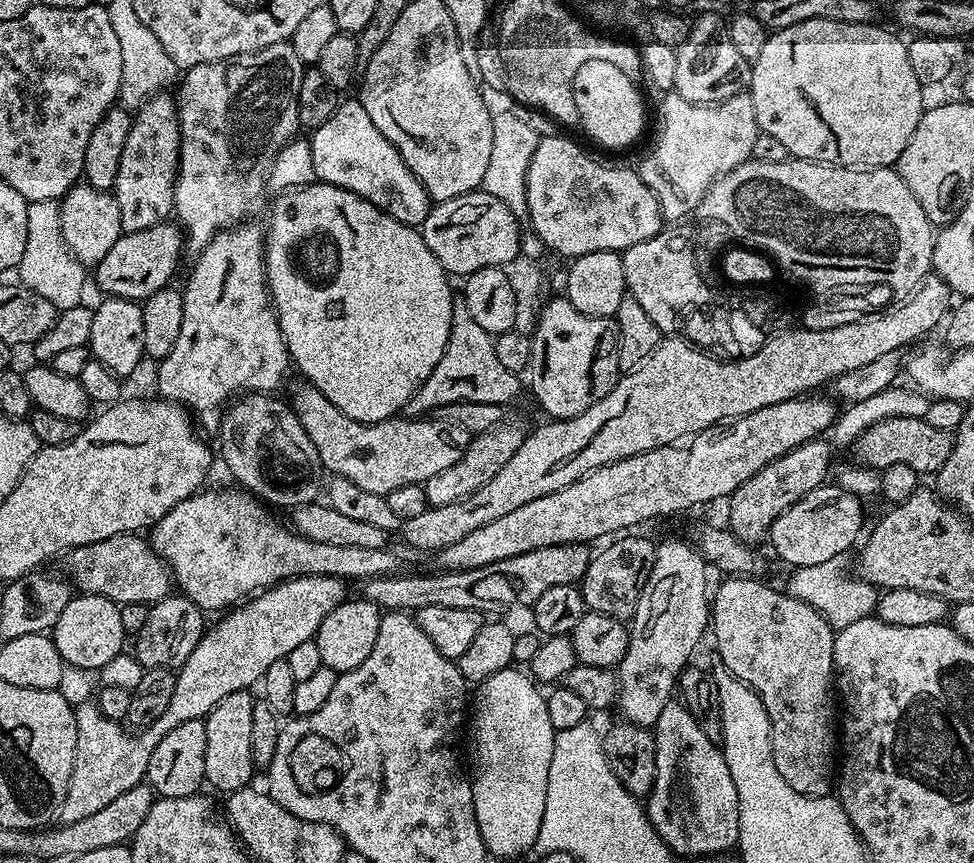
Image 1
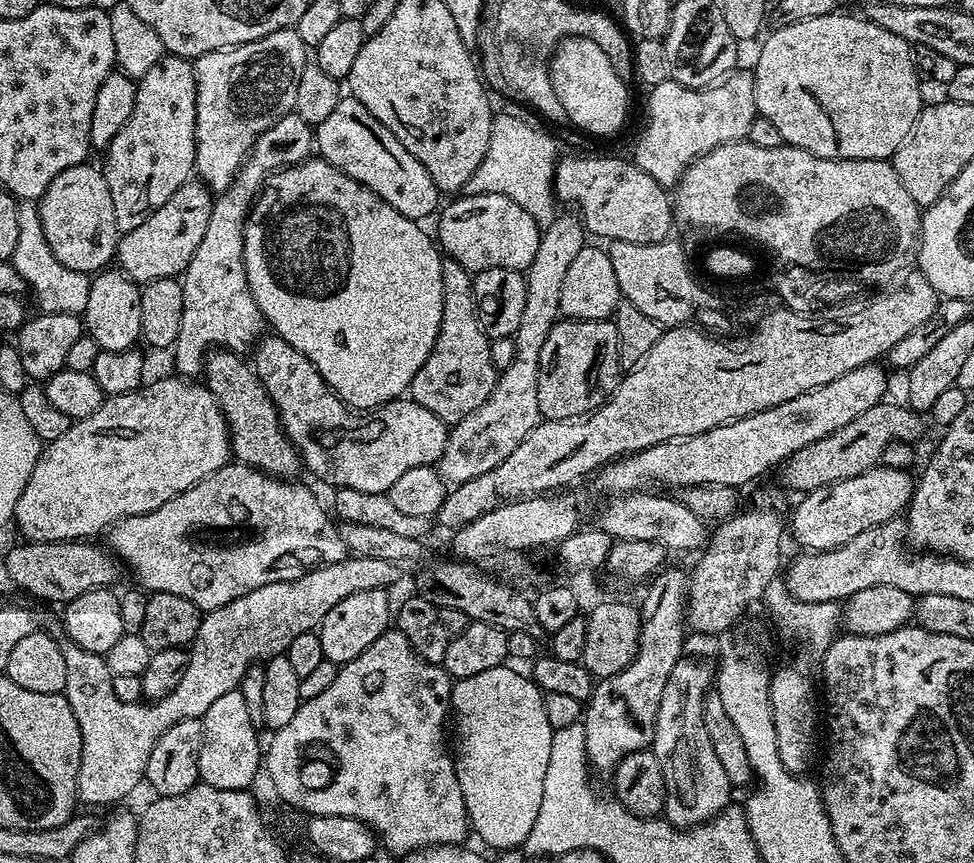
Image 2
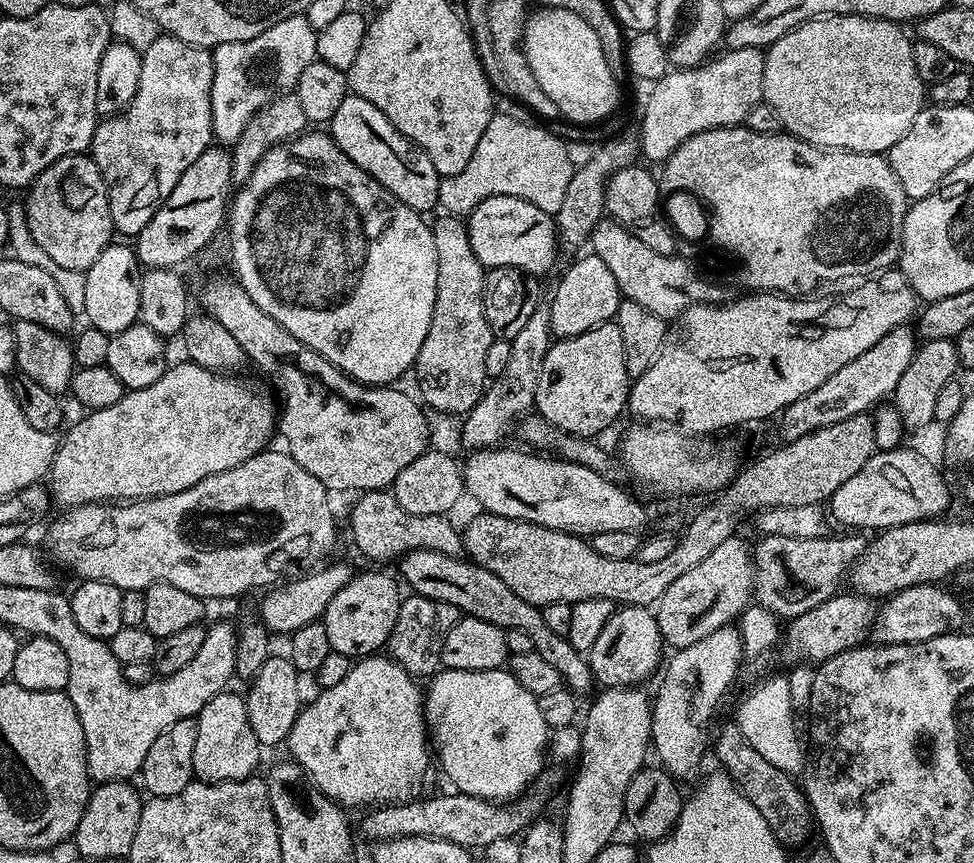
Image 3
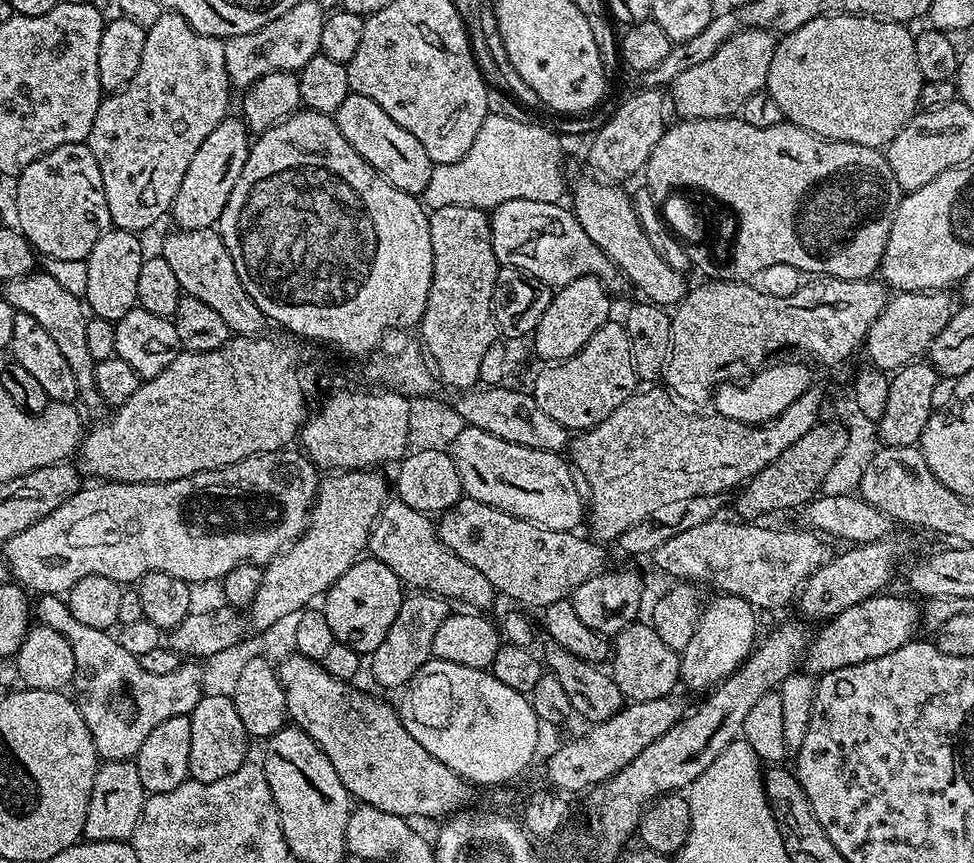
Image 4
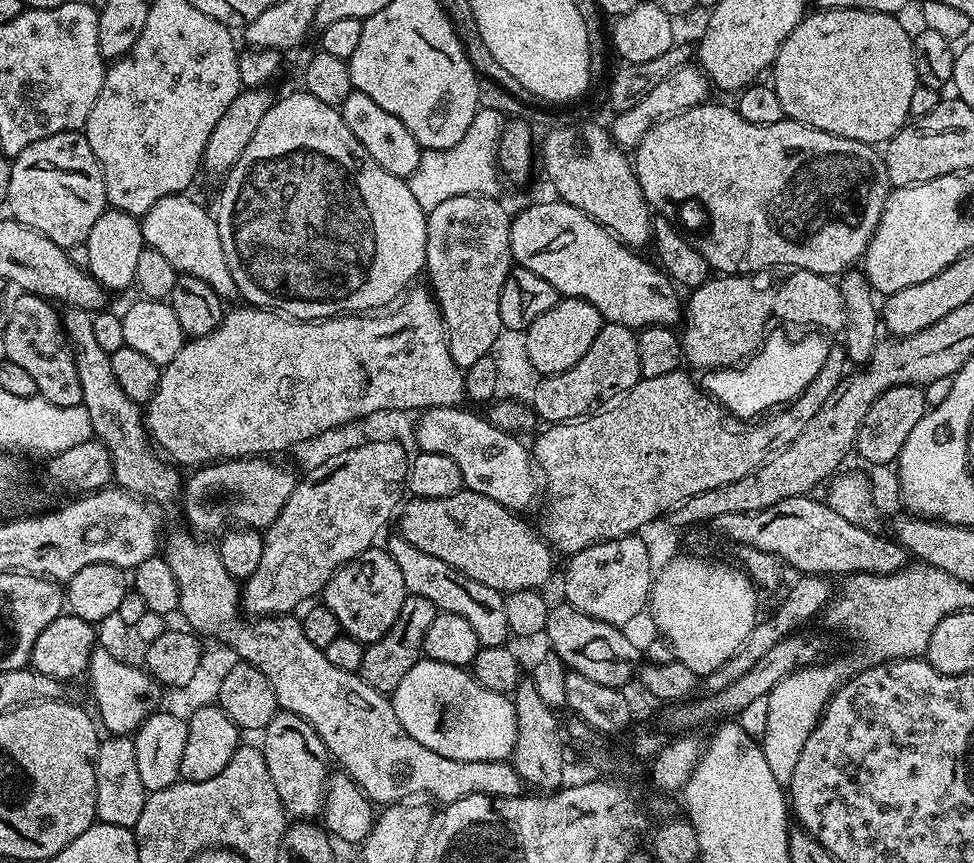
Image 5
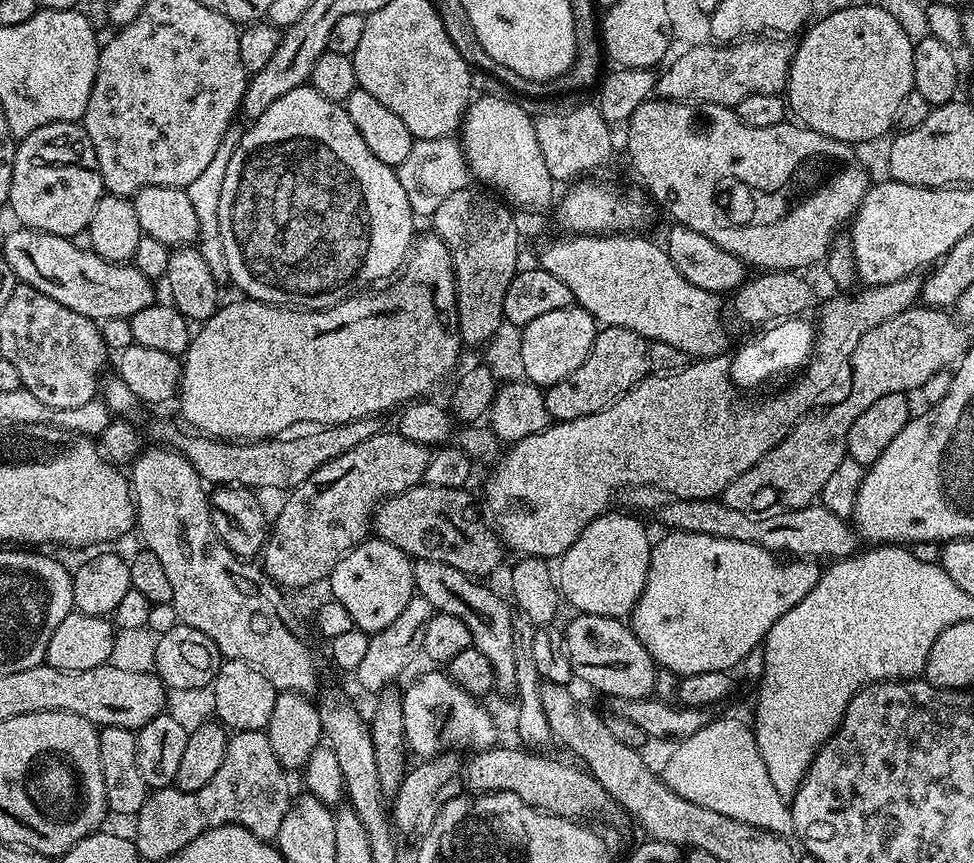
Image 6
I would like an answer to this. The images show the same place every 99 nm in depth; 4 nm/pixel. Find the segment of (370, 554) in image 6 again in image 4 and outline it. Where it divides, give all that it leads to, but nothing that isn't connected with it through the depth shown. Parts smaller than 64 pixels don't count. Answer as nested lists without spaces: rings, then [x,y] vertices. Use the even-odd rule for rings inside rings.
[[[360,558],[354,568],[346,570],[342,578],[328,587],[322,597],[322,610],[326,614],[326,622],[330,622],[330,630],[334,630],[337,644],[345,644],[361,654],[368,654],[380,645],[382,638],[386,638],[386,630],[390,630],[405,595],[405,585],[397,581],[394,570],[390,570],[386,562]]]

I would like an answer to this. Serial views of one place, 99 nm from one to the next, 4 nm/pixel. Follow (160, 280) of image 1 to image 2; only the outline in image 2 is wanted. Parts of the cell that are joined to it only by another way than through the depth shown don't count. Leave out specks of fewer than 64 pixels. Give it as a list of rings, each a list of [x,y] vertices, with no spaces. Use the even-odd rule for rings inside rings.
[[[193,178],[178,186],[174,194],[142,226],[123,233],[116,241],[115,263],[119,271],[143,286],[158,278],[176,278],[183,274],[194,250],[198,250],[202,237],[206,235],[206,222],[210,222],[210,210],[214,193],[207,184]]]

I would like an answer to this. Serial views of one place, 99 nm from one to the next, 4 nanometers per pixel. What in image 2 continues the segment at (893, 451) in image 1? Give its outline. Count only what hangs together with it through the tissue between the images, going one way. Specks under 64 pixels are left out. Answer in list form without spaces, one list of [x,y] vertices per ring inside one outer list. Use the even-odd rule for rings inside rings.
[[[881,402],[870,406],[866,414],[854,418],[854,422],[846,422],[846,426],[834,430],[834,434],[826,434],[826,438],[818,438],[818,442],[802,446],[802,450],[798,450],[779,465],[779,483],[792,494],[807,494],[819,488],[829,488],[831,484],[854,478],[866,470],[877,467],[882,458],[882,450],[886,450],[890,441],[916,442],[920,436],[921,417],[903,403],[888,403]]]

